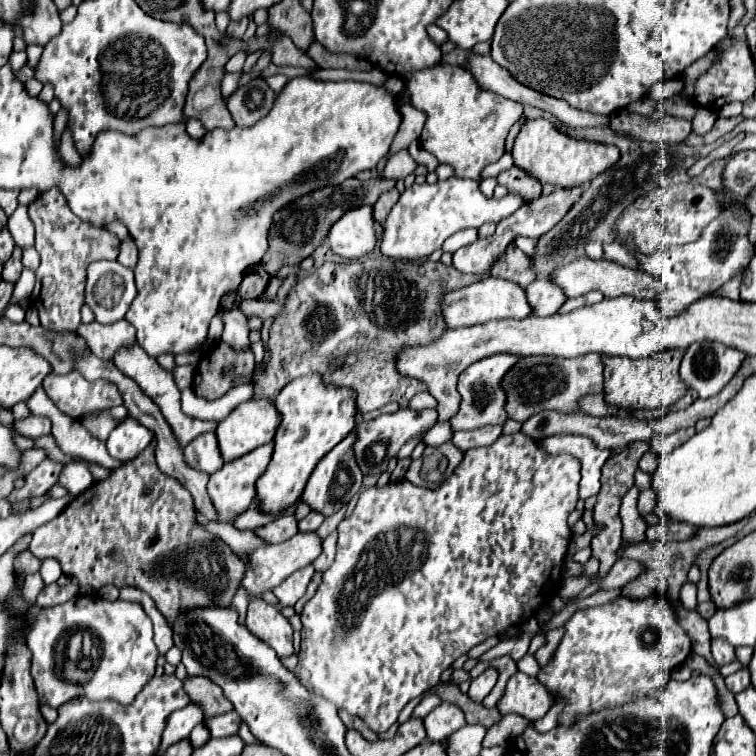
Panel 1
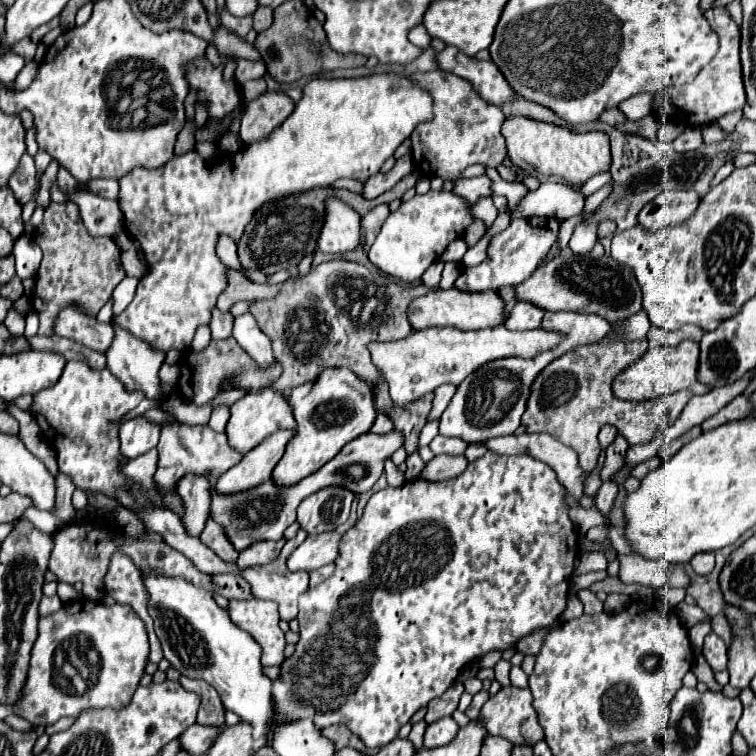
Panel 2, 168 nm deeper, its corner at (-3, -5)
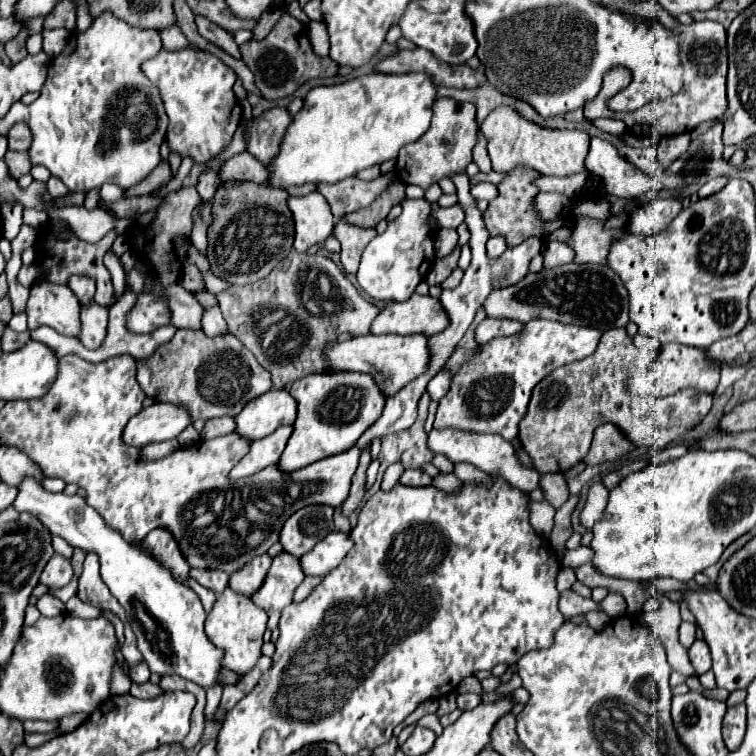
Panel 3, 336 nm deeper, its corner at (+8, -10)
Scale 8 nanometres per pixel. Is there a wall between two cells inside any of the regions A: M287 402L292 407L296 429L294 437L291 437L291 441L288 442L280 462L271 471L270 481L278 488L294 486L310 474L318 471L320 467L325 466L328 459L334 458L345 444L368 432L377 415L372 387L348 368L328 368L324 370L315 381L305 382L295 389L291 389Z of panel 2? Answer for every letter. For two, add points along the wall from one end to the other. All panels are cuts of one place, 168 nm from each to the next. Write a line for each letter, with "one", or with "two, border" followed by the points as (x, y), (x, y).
A: one

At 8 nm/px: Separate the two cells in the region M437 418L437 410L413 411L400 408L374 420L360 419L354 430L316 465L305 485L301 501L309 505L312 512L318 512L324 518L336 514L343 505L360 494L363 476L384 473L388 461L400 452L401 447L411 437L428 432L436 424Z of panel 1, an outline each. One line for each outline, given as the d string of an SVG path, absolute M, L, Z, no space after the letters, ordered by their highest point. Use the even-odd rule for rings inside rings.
M400 408L398 411L380 415L374 420L359 420L355 426L356 442L353 442L353 456L363 476L380 475L386 471L388 461L396 456L411 437L428 432L437 422L437 410L413 411Z
M352 430L344 440L333 447L330 453L327 453L316 465L300 498L302 502L310 506L312 512L318 512L324 518L336 514L343 505L362 491L363 473L353 456L353 442L356 442L355 430Z

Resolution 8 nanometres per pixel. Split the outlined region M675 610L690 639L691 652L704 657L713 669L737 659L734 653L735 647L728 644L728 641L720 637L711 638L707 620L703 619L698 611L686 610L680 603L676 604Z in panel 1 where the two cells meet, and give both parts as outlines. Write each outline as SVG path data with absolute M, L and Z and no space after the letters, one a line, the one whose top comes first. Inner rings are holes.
M678 603L675 606L677 617L679 617L684 631L688 634L691 642L691 652L704 657L713 669L717 668L711 654L711 636L708 632L709 627L706 619L703 619L698 611L686 610L682 604Z
M720 637L711 638L711 654L717 667L727 665L737 659L734 649L735 647L728 644L728 641L725 641L725 639L721 639Z

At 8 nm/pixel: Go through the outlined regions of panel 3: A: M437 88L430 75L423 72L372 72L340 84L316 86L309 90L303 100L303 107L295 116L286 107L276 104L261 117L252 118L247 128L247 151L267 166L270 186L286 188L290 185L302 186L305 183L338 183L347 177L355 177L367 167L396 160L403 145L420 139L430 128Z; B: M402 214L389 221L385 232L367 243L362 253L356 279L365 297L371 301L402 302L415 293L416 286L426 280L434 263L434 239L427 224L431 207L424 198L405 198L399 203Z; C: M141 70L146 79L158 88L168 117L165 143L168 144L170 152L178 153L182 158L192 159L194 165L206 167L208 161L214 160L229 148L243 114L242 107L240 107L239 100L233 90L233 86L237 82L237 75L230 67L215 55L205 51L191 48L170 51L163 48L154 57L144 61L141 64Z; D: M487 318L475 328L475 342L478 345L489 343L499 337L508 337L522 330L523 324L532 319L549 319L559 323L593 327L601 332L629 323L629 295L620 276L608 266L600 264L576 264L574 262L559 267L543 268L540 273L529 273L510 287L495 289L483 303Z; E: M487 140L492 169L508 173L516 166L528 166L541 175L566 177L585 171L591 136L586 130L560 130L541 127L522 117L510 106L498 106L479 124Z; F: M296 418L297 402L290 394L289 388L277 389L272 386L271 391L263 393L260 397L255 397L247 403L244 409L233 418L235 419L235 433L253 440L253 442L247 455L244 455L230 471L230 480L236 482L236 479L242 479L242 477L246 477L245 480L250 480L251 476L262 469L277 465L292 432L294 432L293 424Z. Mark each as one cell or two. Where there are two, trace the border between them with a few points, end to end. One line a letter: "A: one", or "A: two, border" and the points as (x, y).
A: two, border (293, 116), (280, 140), (280, 146), (276, 155), (267, 166)
B: one
C: one
D: two, border (487, 317), (514, 319), (522, 324)
E: one
F: two, border (292, 425), (282, 424), (262, 438), (253, 441)

